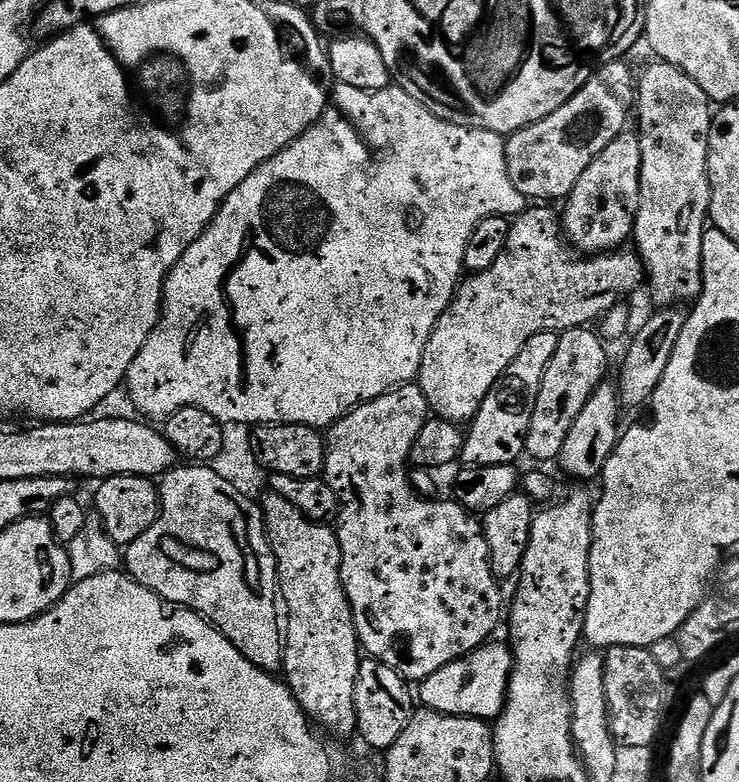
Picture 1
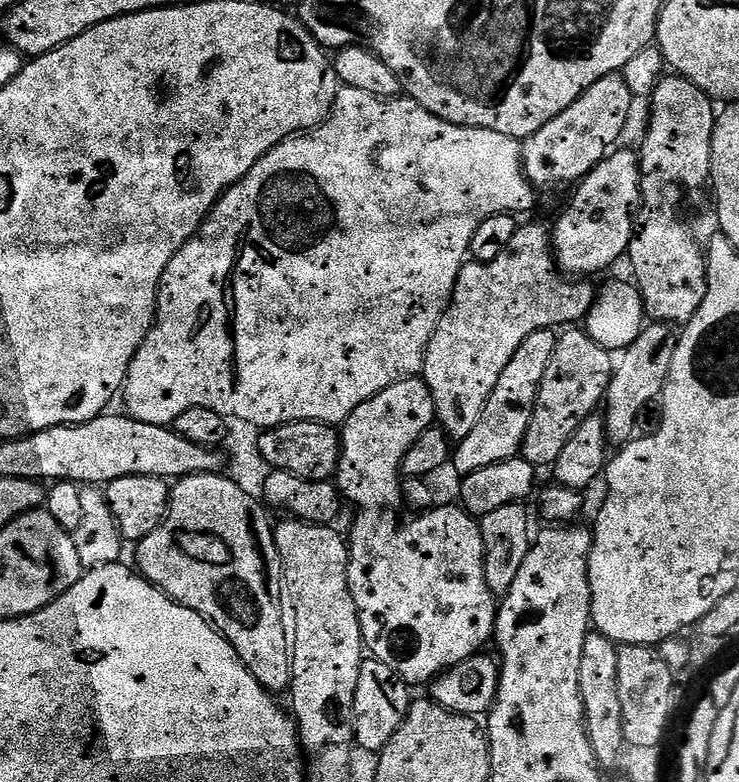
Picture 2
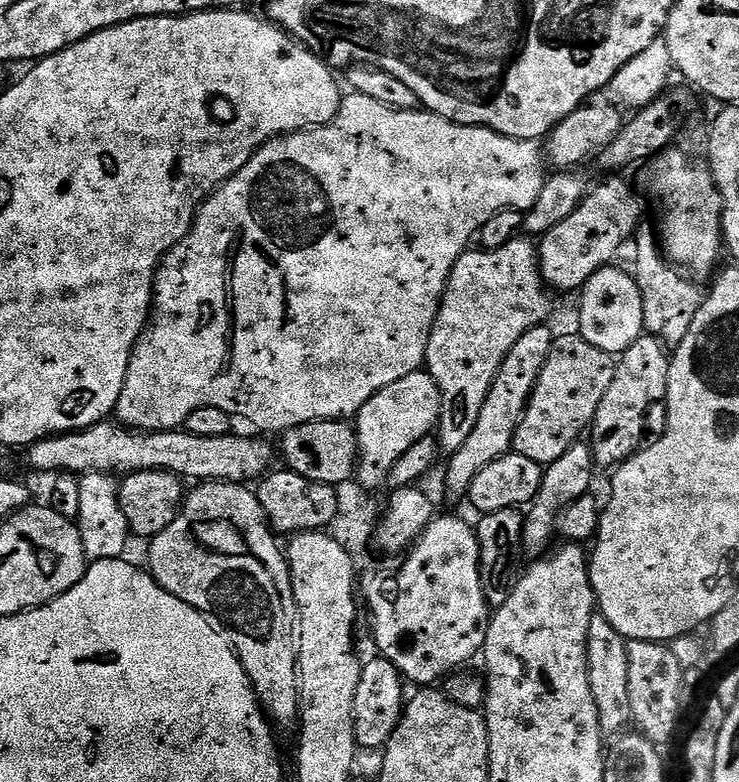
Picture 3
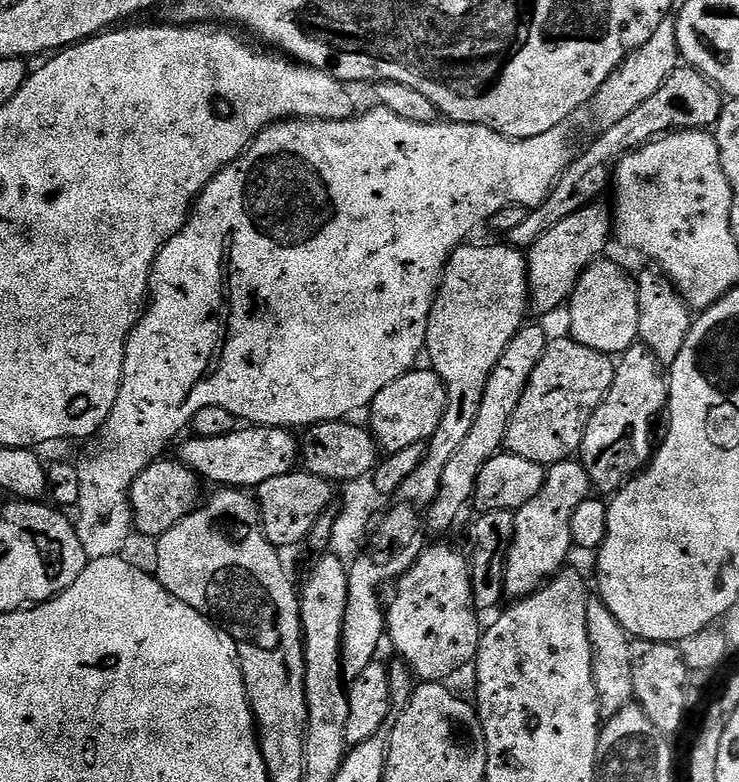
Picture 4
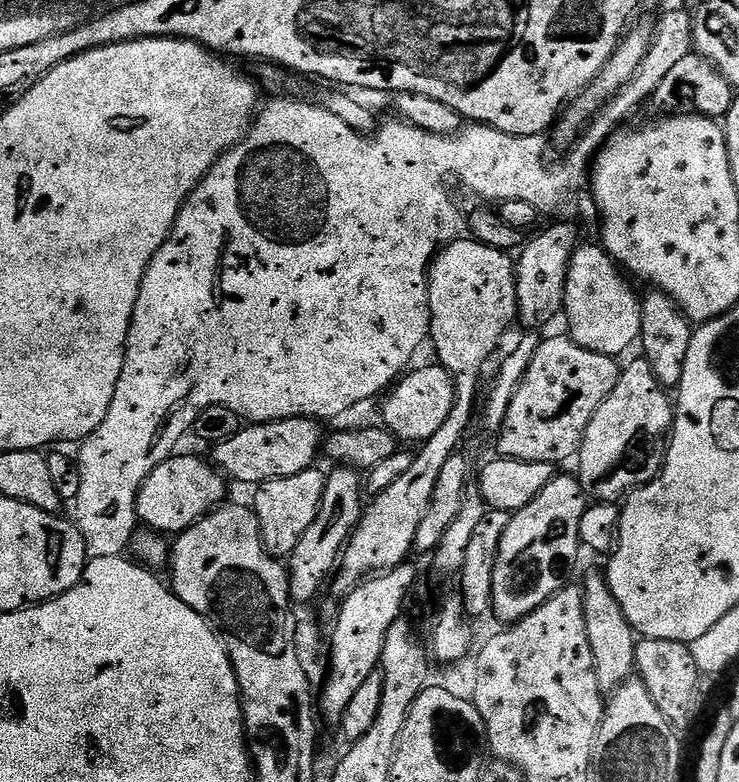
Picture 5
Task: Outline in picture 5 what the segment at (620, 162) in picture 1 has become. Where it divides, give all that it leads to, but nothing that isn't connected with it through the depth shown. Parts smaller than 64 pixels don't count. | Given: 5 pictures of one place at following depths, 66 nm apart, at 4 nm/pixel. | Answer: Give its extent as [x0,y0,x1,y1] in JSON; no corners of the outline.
[516,222,578,330]

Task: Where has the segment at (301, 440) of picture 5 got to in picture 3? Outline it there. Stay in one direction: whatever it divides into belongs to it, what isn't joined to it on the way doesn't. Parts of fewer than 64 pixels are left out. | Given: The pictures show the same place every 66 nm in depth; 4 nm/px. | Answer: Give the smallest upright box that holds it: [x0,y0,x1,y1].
[27,422,274,482]

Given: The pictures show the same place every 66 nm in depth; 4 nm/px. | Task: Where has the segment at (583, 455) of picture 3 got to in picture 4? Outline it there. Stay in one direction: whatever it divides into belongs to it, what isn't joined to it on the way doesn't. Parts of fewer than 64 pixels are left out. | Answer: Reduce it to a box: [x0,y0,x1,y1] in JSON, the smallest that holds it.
[504,458,593,598]

